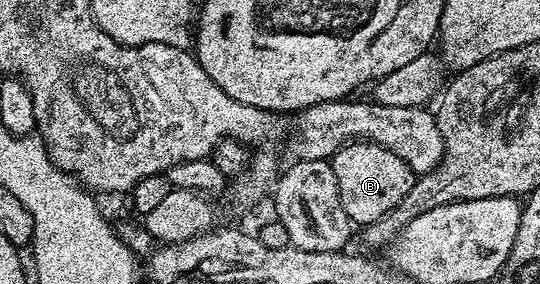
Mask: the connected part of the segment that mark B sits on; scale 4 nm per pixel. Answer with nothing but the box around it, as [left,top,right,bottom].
[330,142,414,226]

